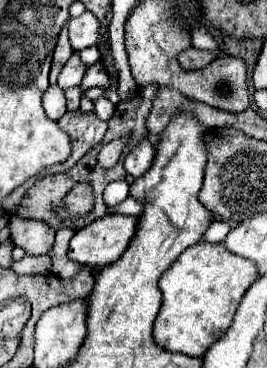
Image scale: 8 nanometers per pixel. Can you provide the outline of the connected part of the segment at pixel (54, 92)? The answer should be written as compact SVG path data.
M50 85L42 97L42 107L52 121L58 121L66 113L66 97L58 85Z

